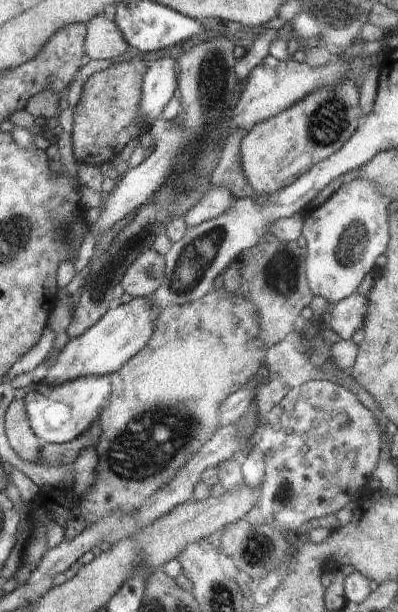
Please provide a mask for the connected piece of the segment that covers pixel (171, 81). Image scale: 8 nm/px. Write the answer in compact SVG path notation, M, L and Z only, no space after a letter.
M172 56L163 57L158 59L158 61L152 61L152 65L147 67L146 73L144 74L142 80L142 99L140 99L140 105L138 105L138 111L140 111L140 115L142 115L141 120L148 121L149 127L147 131L150 129L150 125L160 117L161 113L164 111L166 104L175 96L178 89L178 73L175 71L176 59Z

